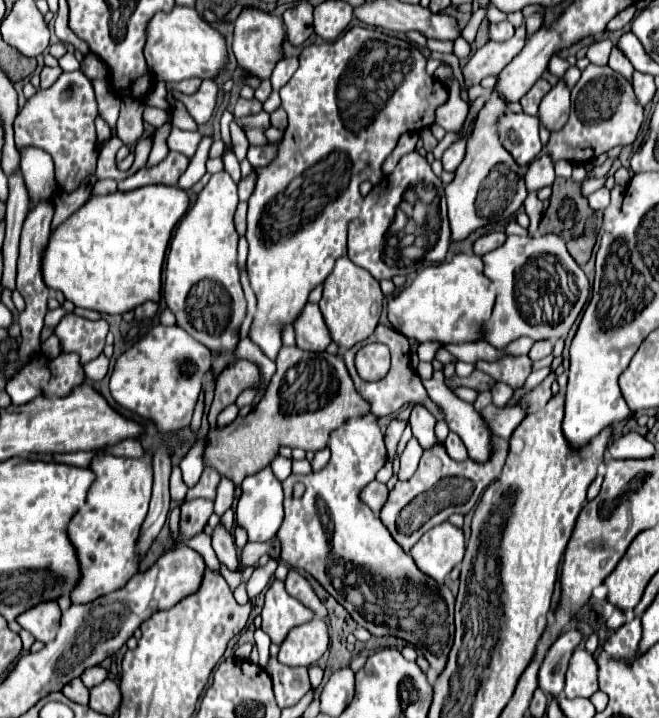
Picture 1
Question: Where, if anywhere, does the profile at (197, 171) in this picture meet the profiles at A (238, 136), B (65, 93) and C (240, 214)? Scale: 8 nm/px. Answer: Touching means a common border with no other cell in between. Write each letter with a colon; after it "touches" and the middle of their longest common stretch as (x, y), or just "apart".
A: apart
B: apart
C: apart

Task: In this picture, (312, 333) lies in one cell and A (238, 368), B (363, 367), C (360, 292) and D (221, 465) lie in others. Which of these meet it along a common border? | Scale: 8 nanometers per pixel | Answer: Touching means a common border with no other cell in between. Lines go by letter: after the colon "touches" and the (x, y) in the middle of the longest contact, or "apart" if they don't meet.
A: apart
B: apart
C: touches (325, 322)
D: touches (309, 351)

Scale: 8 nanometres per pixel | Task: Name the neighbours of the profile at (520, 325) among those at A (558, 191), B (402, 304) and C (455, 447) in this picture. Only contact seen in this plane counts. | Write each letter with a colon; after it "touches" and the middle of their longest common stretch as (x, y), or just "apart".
A: touches (565, 246)
B: touches (495, 296)
C: apart

